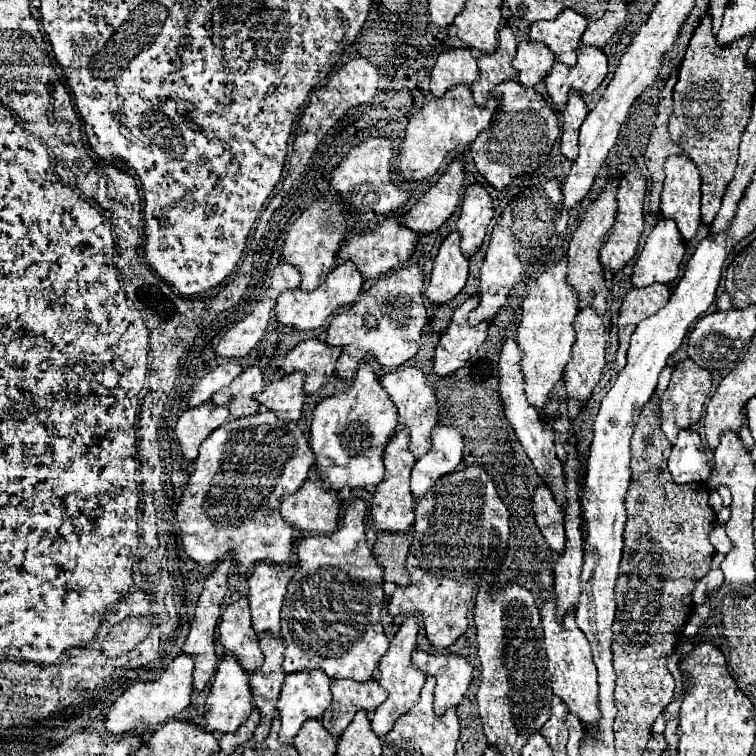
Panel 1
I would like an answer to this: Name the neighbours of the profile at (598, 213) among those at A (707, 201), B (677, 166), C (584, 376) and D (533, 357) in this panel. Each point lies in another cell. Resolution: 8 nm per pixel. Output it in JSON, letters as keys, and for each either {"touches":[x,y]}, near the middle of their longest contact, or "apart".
{"A":"apart","B":"apart","C":{"touches":[592,308]},"D":{"touches":[569,284]}}

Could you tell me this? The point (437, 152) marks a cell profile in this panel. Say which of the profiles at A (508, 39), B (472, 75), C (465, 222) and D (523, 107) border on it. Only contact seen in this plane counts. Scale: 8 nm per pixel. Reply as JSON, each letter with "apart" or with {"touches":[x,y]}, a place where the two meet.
{"A":{"touches":[473,98]},"B":{"touches":[450,87]},"C":"apart","D":{"touches":[484,129]}}

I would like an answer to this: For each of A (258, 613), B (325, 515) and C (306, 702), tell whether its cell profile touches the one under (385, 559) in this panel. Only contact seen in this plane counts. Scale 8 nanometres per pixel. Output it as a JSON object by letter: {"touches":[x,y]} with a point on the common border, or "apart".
{"A":"apart","B":"apart","C":"apart"}

